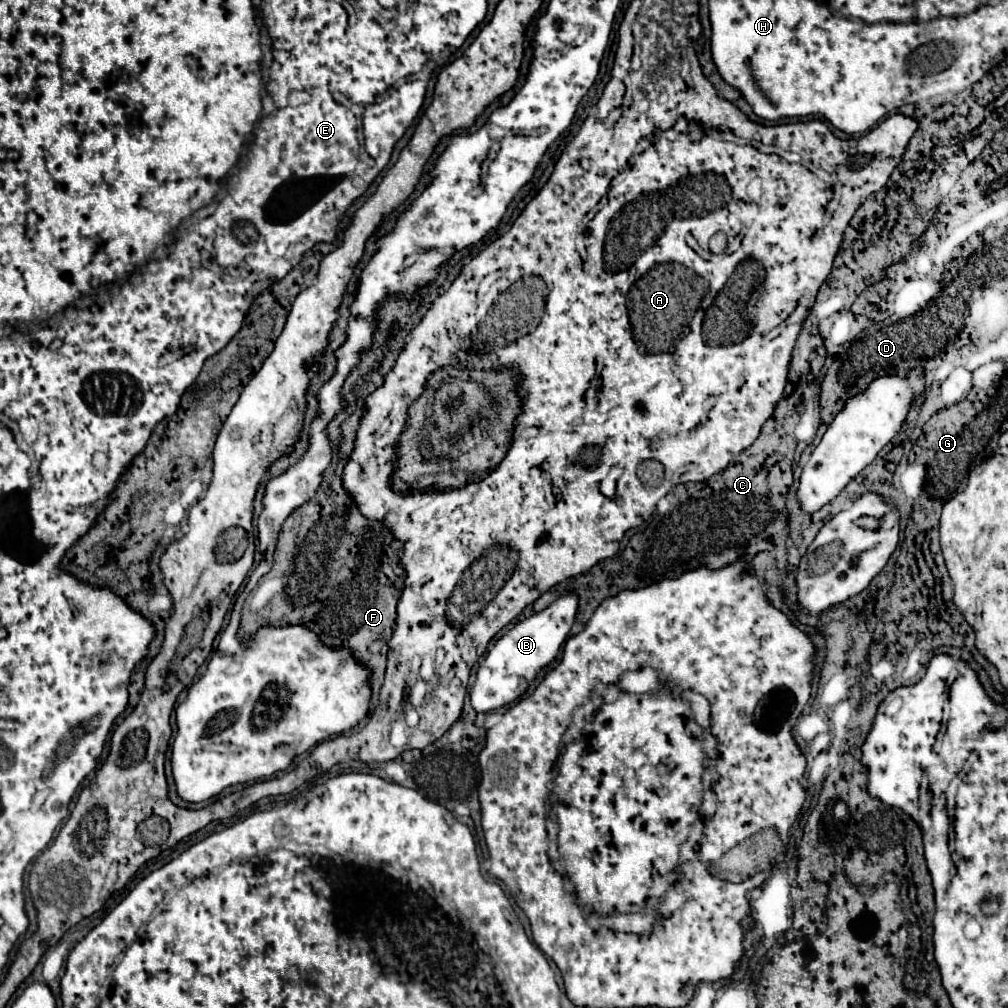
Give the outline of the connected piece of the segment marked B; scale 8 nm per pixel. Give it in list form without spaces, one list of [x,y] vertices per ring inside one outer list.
[[[567,594],[563,598],[557,598],[543,612],[529,616],[527,620],[515,624],[507,634],[503,634],[481,662],[477,670],[477,680],[469,692],[471,706],[475,708],[475,712],[491,712],[523,696],[537,678],[537,674],[557,658],[559,648],[567,640],[575,622],[575,612],[577,596]]]

